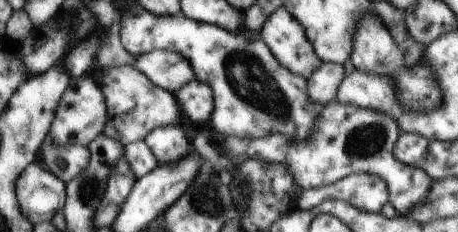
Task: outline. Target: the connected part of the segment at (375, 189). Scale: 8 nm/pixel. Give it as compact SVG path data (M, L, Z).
M353 173L319 190L302 189L298 196L298 208L311 211L325 199L342 200L372 213L380 213L390 201L384 178L369 173Z

